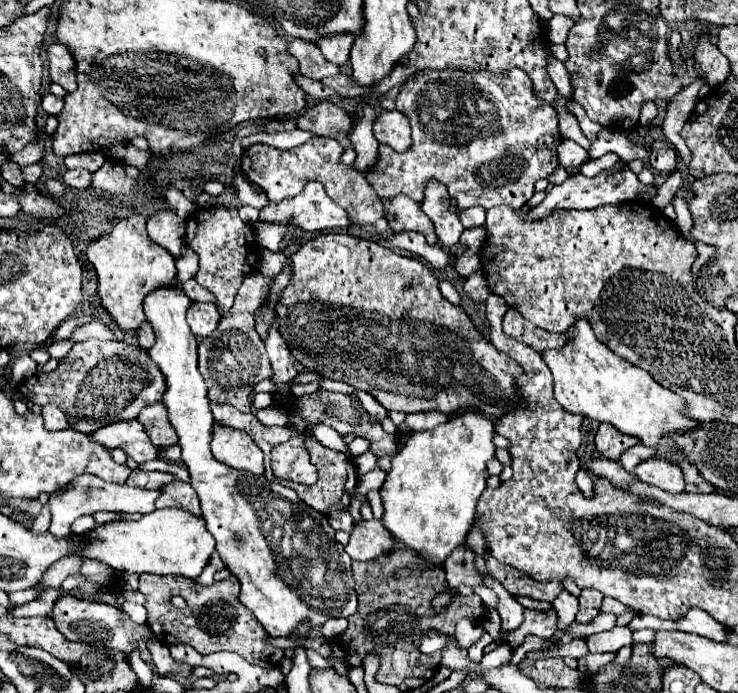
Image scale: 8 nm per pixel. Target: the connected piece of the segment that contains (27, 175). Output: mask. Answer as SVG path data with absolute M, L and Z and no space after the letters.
M35 163L26 167L22 167L22 172L26 183L35 185L43 173L43 164Z

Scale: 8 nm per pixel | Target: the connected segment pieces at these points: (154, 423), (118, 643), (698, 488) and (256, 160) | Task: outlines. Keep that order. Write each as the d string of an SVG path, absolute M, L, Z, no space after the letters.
M154 403L150 407L144 407L138 415L138 421L144 425L144 431L148 433L150 441L156 447L168 447L178 441L174 429L170 427L170 423L166 419L168 419L166 407L162 407L162 403Z
M62 595L56 603L54 603L54 611L52 611L52 619L58 627L58 631L68 639L68 641L82 641L88 645L96 645L96 647L106 647L106 649L114 649L124 653L126 657L132 655L134 649L138 649L140 641L144 641L146 645L150 641L154 641L154 633L150 631L150 627L144 623L134 623L122 609L106 605L106 603L96 603L96 601L86 601L86 599L78 599L72 595Z
M686 461L680 463L680 467L684 469L686 473L686 491L692 491L692 493L712 493L714 487L710 483L706 483L700 475L698 475L698 469Z
M314 137L314 141L306 141L304 145L294 149L254 145L246 149L242 155L242 171L252 183L256 183L266 191L270 201L282 201L298 195L304 183L310 179L320 181L326 187L328 197L348 213L352 225L360 227L370 237L382 237L384 241L388 241L394 235L394 231L390 231L390 225L386 221L382 199L376 195L376 191L372 189L372 185L366 181L362 173L340 163L342 151L344 149L338 145L338 141L330 137Z

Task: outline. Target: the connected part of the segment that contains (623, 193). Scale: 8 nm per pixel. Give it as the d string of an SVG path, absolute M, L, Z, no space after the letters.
M618 161L614 169L608 169L596 177L584 177L582 173L572 173L562 185L556 185L546 199L530 213L532 219L546 217L554 209L596 209L602 205L620 205L628 201L636 201L642 195L650 195L656 189L656 185L644 185L638 181L636 173L630 171L630 167L624 161Z

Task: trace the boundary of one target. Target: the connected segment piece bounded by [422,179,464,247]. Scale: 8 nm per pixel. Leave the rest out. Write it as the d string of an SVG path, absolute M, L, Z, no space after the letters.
M436 179L426 181L426 195L422 201L422 211L430 217L436 227L438 241L444 247L454 247L464 231L458 213L450 205L450 195L446 185Z

